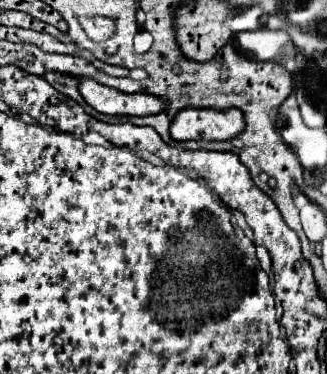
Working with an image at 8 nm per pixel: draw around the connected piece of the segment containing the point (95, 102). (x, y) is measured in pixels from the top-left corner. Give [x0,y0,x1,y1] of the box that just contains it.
[79,79,165,115]

